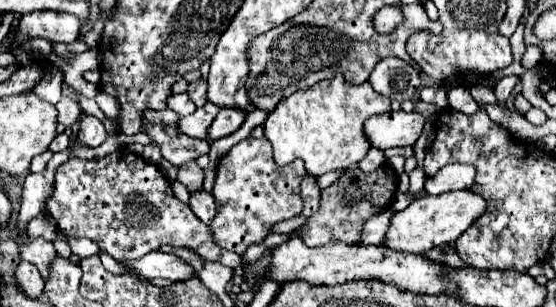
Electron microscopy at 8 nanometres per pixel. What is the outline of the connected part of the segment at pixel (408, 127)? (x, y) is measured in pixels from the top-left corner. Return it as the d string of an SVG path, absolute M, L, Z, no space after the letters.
M389 111L383 115L373 115L365 125L365 135L371 139L373 147L389 149L413 145L423 131L425 117L417 111Z

